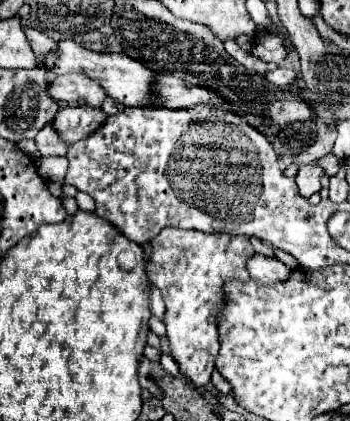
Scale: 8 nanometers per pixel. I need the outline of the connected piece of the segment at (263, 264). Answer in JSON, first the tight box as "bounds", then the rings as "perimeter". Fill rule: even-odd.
{"bounds":[247,254,293,286],"perimeter":[[[255,254],[247,266],[249,266],[251,278],[263,286],[285,282],[293,274],[293,270],[287,268],[283,262],[279,262],[275,258],[265,258],[261,254]]]}

